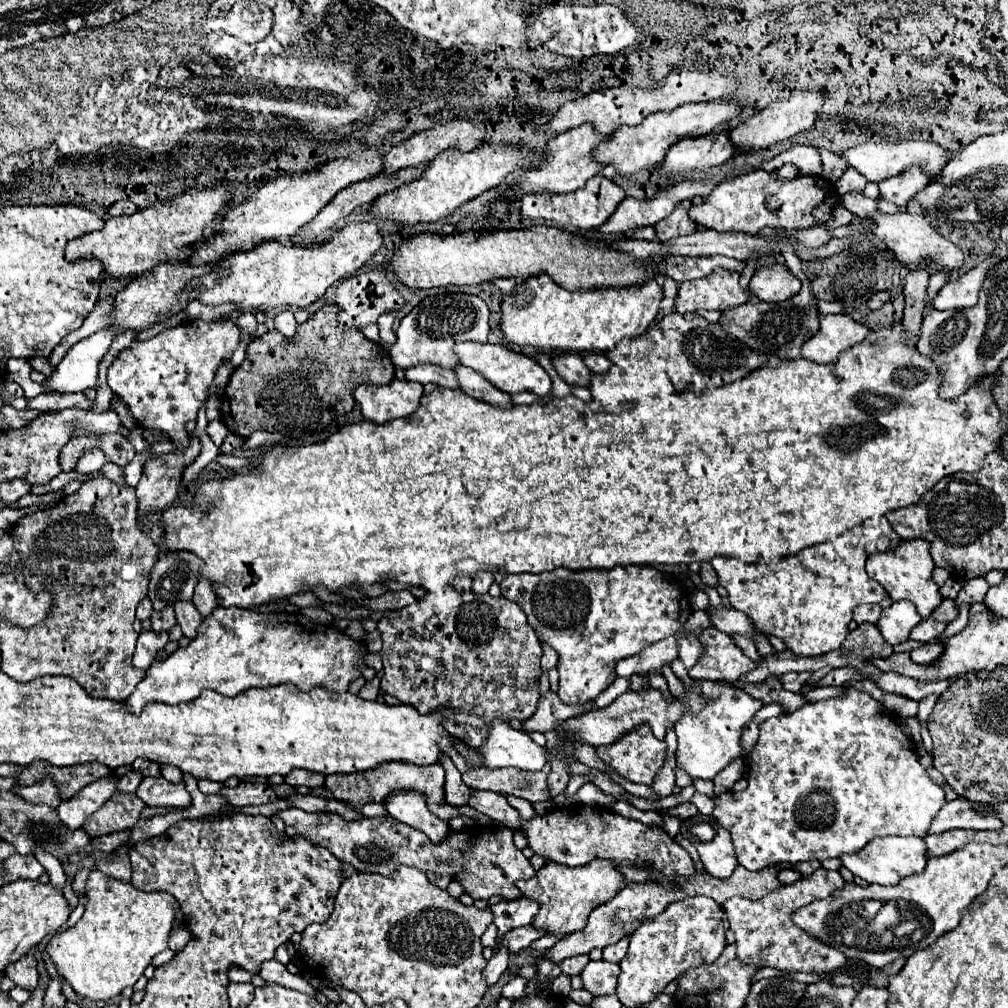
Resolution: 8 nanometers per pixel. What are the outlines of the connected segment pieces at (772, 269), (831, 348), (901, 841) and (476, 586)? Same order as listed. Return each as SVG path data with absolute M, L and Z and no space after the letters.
M786 264L762 266L750 280L750 290L764 302L780 302L800 292L802 282L786 268Z
M820 314L818 332L812 336L812 340L806 340L800 350L802 350L802 356L808 358L808 360L814 360L818 364L832 364L842 350L862 342L866 338L866 334L868 334L868 328L858 324L858 322L854 322L848 314L828 314L828 316Z
M886 836L886 838L878 838L872 840L866 848L862 848L856 854L846 854L840 858L842 864L858 878L866 880L866 882L876 882L876 884L884 884L884 886L894 886L900 880L918 874L924 870L928 856L926 856L926 842L922 838L902 838L902 836Z
M478 572L478 576L472 578L472 590L476 594L486 594L492 582L494 582L494 576L490 572Z

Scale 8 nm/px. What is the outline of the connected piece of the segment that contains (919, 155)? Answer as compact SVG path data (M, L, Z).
M904 140L898 144L888 144L888 142L864 142L858 144L854 148L848 148L844 152L840 152L840 156L846 160L846 164L854 170L858 170L862 176L866 176L868 182L882 182L890 176L896 176L900 172L904 172L908 166L916 164L920 168L924 168L930 176L940 174L940 170L944 168L944 148L934 144L934 142L914 142L914 140Z

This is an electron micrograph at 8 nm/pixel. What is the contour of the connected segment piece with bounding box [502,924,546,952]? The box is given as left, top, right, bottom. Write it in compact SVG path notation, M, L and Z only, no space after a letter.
M532 924L530 926L522 926L522 928L516 928L512 932L508 932L504 938L502 938L502 944L506 948L510 948L510 952L518 952L522 948L528 948L534 940L542 938L546 932L542 932L542 928L534 928Z

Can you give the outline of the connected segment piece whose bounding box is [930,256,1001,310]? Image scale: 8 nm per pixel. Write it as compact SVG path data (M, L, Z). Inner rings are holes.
M992 256L978 264L976 268L972 268L970 272L966 272L964 276L950 280L946 286L942 286L938 290L938 294L934 296L934 300L930 300L930 306L936 310L948 310L948 308L970 308L978 302L978 292L982 288L982 282L986 278L988 268L999 263L999 256Z

